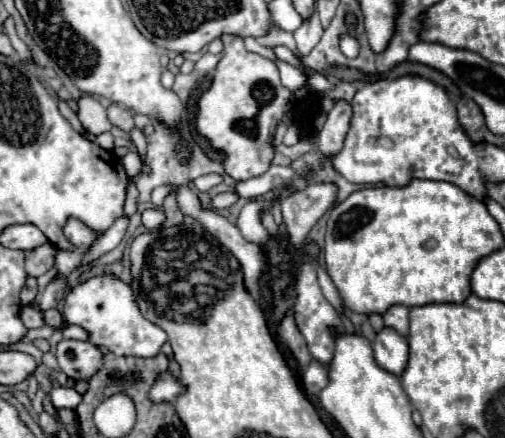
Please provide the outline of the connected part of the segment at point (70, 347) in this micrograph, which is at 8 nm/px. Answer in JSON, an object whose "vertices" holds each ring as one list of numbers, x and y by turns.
{"vertices":[[61,340,57,346,59,368,73,380,89,380,101,368,101,350,91,342]]}

